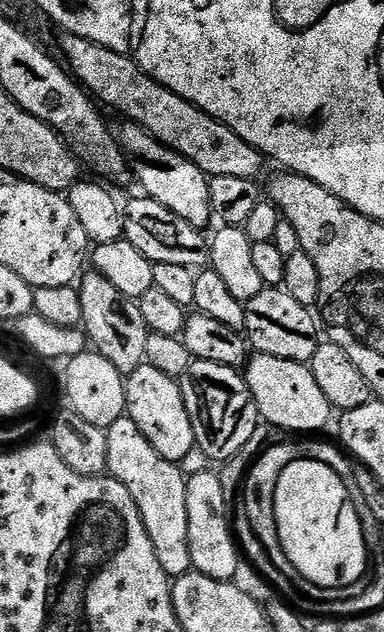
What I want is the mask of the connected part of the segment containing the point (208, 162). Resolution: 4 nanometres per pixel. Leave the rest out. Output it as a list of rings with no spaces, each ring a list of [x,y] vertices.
[[[62,33],[60,37],[68,69],[102,107],[110,106],[118,110],[122,119],[142,126],[151,137],[167,148],[193,161],[209,178],[243,176],[260,179],[261,169],[267,165],[267,159],[254,146],[247,144],[243,136],[235,136],[231,128],[207,116],[207,112],[195,108],[183,100],[183,96],[159,84],[150,74],[144,74],[127,56],[111,48],[103,48],[103,44],[95,44],[83,36]]]

